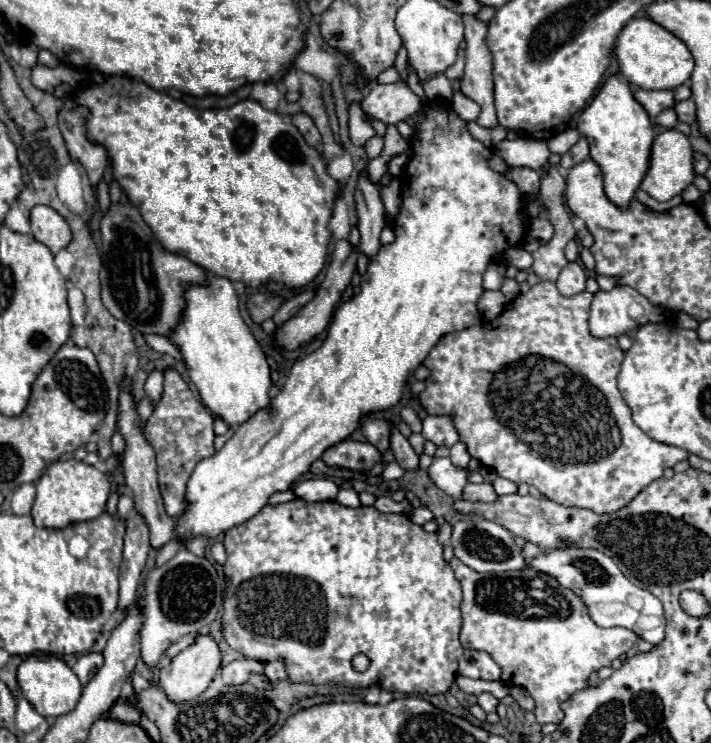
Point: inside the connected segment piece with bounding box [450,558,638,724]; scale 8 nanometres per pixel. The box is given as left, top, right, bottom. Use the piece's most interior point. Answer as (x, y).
(528, 634)

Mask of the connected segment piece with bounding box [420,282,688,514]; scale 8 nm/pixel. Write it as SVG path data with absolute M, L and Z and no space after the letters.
M538 282L528 292L518 294L510 306L492 322L480 322L476 326L470 326L462 332L446 334L426 356L424 366L430 368L430 376L426 378L426 390L420 394L420 402L424 404L428 414L450 414L454 416L454 424L460 432L460 440L470 448L470 456L480 460L482 466L494 470L498 476L512 480L512 482L526 482L534 484L548 500L568 506L568 508L586 508L598 514L614 514L620 508L624 508L642 488L646 488L650 482L662 478L666 468L672 468L674 464L688 460L688 452L678 446L662 444L652 438L648 438L632 420L630 406L622 398L618 390L618 372L622 364L622 350L618 348L616 338L594 338L588 332L588 310L590 310L592 294L580 292L576 296L562 296L552 282Z

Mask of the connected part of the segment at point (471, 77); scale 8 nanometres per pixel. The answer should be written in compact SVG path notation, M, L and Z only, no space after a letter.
M462 16L462 22L464 22L464 38L466 38L466 68L464 68L464 78L462 78L462 94L480 106L480 116L476 122L482 128L498 128L498 118L496 118L496 110L494 110L492 58L490 58L490 50L486 48L486 42L484 42L488 26L478 22L474 16Z

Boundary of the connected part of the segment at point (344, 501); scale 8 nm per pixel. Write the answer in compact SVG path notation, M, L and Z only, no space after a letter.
M340 490L336 500L342 504L342 506L352 506L352 508L358 508L360 506L360 498L358 498L358 492L356 490Z

